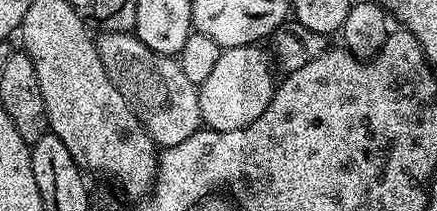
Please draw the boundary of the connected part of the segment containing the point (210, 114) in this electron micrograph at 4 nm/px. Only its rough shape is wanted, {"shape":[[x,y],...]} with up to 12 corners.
{"shape":[[222,49],[199,83],[208,129],[237,131],[273,98],[270,51]]}

